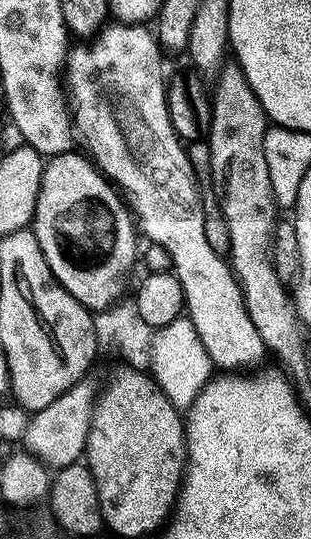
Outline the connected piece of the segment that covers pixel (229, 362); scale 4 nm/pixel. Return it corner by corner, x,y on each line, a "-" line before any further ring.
112,21
101,27
90,41
77,42
66,58
66,99
70,104
70,123
75,138
77,135
84,142
83,150
100,168
100,174
122,192
138,224
139,234
143,238
145,235
149,244
157,243
166,249
172,262
171,270
182,285
186,317
194,329
198,329
198,337
202,345
206,345
206,353
210,353
213,364
220,369
248,369
256,365
251,363
266,355
266,348
262,337
258,337
258,329
254,329
254,321
250,321
244,294
232,271
231,262
221,252
220,256
208,240
196,171
192,168
191,157
184,152
185,144
176,136
168,116
166,74
160,64
160,55
162,48
155,34
138,23

